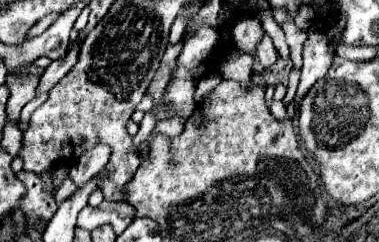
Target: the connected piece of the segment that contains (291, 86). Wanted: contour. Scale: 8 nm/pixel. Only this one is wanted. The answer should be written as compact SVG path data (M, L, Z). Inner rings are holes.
M293 68L291 70L290 76L289 76L289 84L288 84L286 96L283 99L284 105L287 105L288 103L290 103L291 101L294 100L296 90L297 90L297 87L298 87L298 84L299 84L300 76L301 76L300 70L295 69L295 68Z

